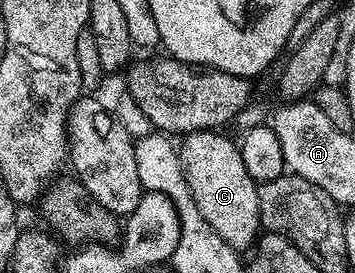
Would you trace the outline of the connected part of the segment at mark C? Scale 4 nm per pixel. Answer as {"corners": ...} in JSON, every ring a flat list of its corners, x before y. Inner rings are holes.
{"corners":[[219,129,190,132,179,147,179,160,189,193,197,209,201,209,201,217,213,225,221,241,243,253,254,248,261,234,259,188,248,169,245,169,240,144,223,134,227,133]]}

